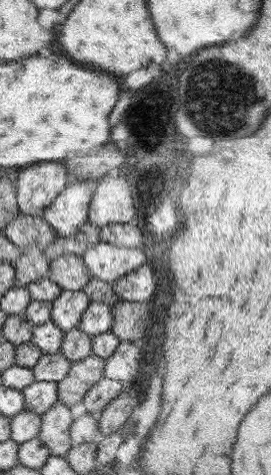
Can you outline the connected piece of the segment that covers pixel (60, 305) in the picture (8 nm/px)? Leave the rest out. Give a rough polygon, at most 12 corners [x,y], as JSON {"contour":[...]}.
{"contour":[[62,290],[50,319],[63,331],[76,328],[90,302],[82,290]]}

